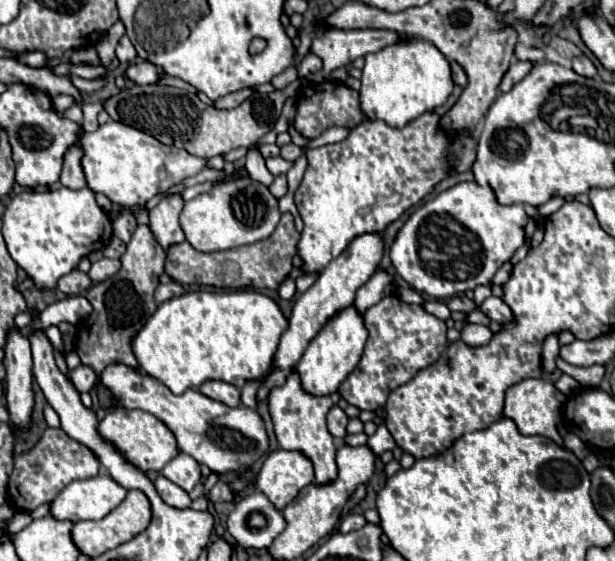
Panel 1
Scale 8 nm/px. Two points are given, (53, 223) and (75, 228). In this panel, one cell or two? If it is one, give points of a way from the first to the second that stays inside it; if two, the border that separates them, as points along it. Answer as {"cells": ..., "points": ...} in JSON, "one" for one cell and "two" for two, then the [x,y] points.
{"cells":"one","points":[[66,226]]}

